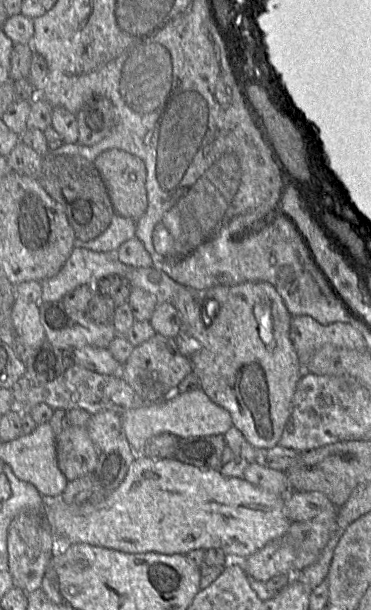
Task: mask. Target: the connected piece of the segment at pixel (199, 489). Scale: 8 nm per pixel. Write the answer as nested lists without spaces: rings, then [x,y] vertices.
[[[137,455],[124,480],[104,501],[66,504],[60,496],[43,497],[43,504],[44,518],[56,538],[56,551],[66,544],[87,543],[124,553],[164,555],[220,548],[226,555],[246,558],[287,532],[292,521],[286,515],[283,495],[266,491],[243,478],[223,476],[217,469],[199,468],[175,458]]]

